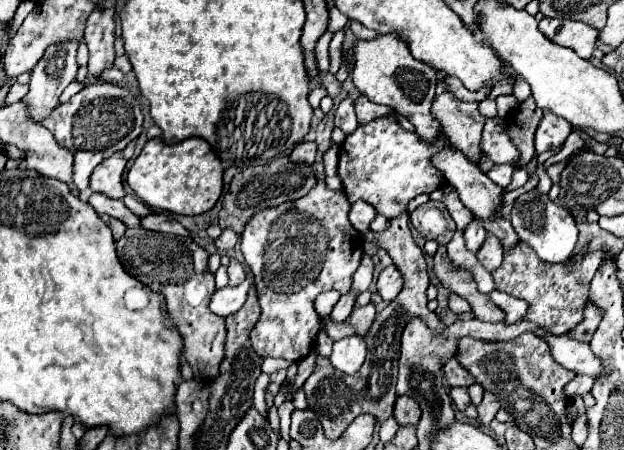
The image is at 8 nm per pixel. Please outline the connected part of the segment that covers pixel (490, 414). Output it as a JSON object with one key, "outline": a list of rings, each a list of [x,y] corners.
{"outline":[[[486,391],[482,403],[480,403],[476,409],[478,409],[478,419],[476,419],[476,421],[478,421],[482,427],[488,427],[490,421],[494,419],[496,411],[500,409],[500,403],[496,401],[494,395],[488,395],[488,391]]]}

